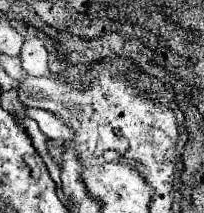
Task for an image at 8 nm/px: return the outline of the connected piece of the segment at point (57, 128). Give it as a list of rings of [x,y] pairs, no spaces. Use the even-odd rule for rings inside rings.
[[[28,108],[28,110],[26,110],[26,116],[32,118],[32,120],[36,120],[38,126],[40,126],[40,130],[42,130],[48,138],[52,138],[52,140],[60,140],[60,142],[66,144],[66,142],[70,142],[70,140],[74,138],[74,132],[72,132],[70,128],[66,128],[54,114],[50,114],[50,112],[46,112],[46,110]]]

